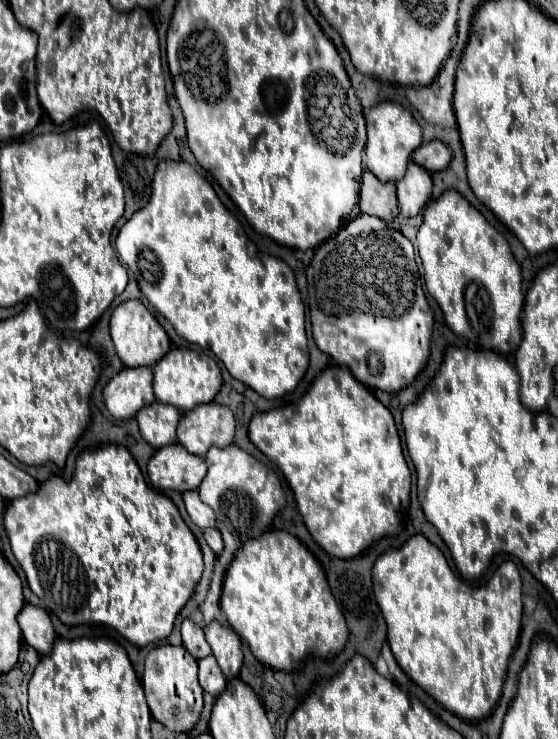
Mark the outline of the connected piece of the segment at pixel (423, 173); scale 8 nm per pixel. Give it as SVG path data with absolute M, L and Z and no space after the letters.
M410 161L404 179L396 181L398 207L404 217L416 217L432 195L432 179L426 169Z

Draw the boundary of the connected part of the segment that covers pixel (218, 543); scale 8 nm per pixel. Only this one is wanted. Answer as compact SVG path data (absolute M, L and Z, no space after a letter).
M206 529L206 531L204 531L204 539L206 539L208 547L210 547L216 555L220 555L220 553L222 553L224 543L222 543L222 535L220 535L220 531L218 531L218 529Z

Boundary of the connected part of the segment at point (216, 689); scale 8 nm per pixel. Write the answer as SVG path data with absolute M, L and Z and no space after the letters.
M208 655L204 659L198 661L198 677L200 677L200 685L204 691L208 691L210 695L220 695L226 687L226 677L224 673L218 669L218 663L214 661L214 655Z

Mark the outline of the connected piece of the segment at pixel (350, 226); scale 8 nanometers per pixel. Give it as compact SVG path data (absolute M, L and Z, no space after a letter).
M360 213L354 219L348 219L336 237L324 241L316 249L306 277L312 333L318 349L328 353L338 365L346 365L352 375L370 389L394 393L408 387L428 361L434 323L422 291L412 243L378 217Z

